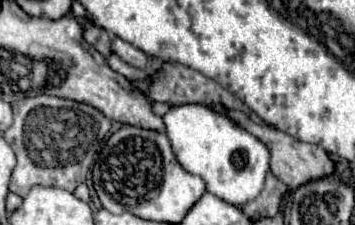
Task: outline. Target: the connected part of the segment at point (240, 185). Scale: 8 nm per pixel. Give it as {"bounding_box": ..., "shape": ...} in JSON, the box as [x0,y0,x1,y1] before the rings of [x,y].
{"bounding_box":[164,103,270,207],"shape":[[[202,103],[170,107],[164,115],[164,125],[178,163],[186,171],[200,175],[206,181],[208,193],[238,207],[260,195],[268,173],[270,151],[258,137]]]}

